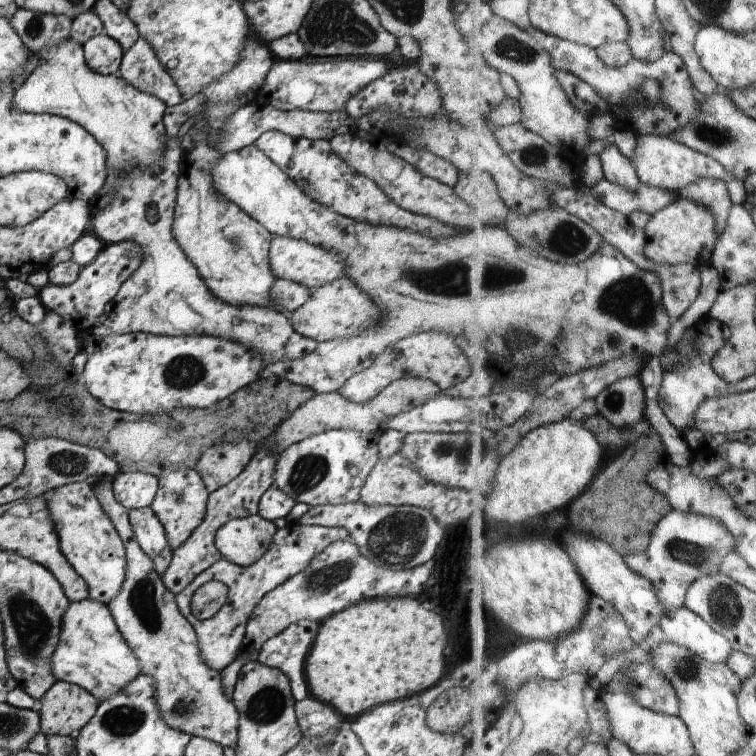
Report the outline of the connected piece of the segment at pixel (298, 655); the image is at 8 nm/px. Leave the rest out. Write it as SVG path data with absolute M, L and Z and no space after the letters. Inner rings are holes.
M300 620L281 634L266 640L259 651L260 664L280 670L288 676L293 698L296 702L306 699L309 687L306 681L305 663L314 638L320 630L320 623Z

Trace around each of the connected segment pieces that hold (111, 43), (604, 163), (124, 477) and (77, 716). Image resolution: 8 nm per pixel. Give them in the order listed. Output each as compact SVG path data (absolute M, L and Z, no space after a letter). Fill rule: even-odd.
M97 35L90 38L83 46L86 66L102 76L116 75L124 56L118 42L107 35Z
M617 144L607 146L597 157L600 177L635 191L643 183L633 160Z
M144 471L120 472L113 478L115 500L126 509L151 507L159 488L159 478Z
M57 681L40 698L39 716L44 735L76 736L94 717L98 702L80 686Z

